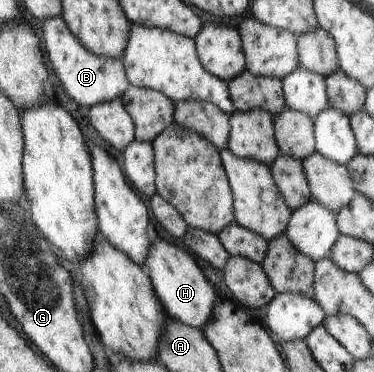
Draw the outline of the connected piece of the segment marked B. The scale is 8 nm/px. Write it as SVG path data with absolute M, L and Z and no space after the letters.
M62 16L49 17L44 20L42 27L44 47L50 57L52 67L62 81L66 93L84 107L111 99L121 98L127 91L129 81L125 74L125 67L121 58L99 56L84 47L73 33L70 33Z

